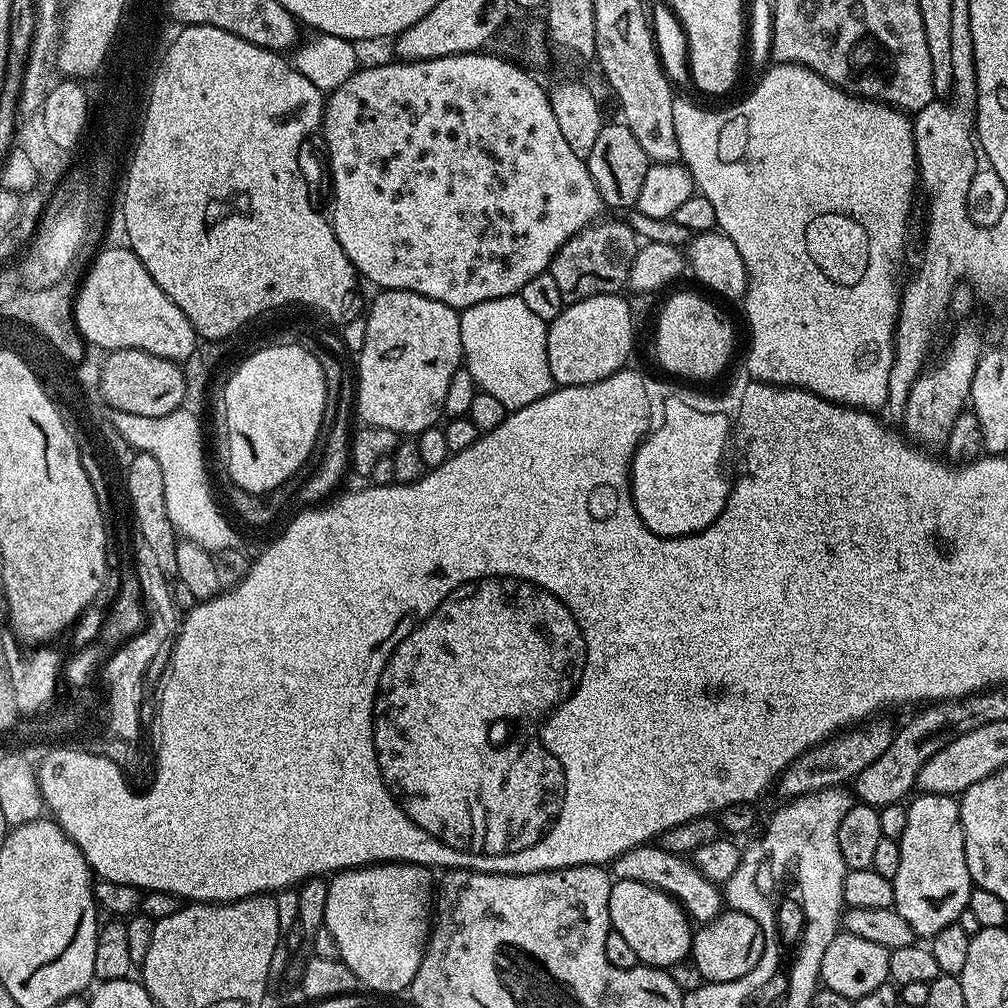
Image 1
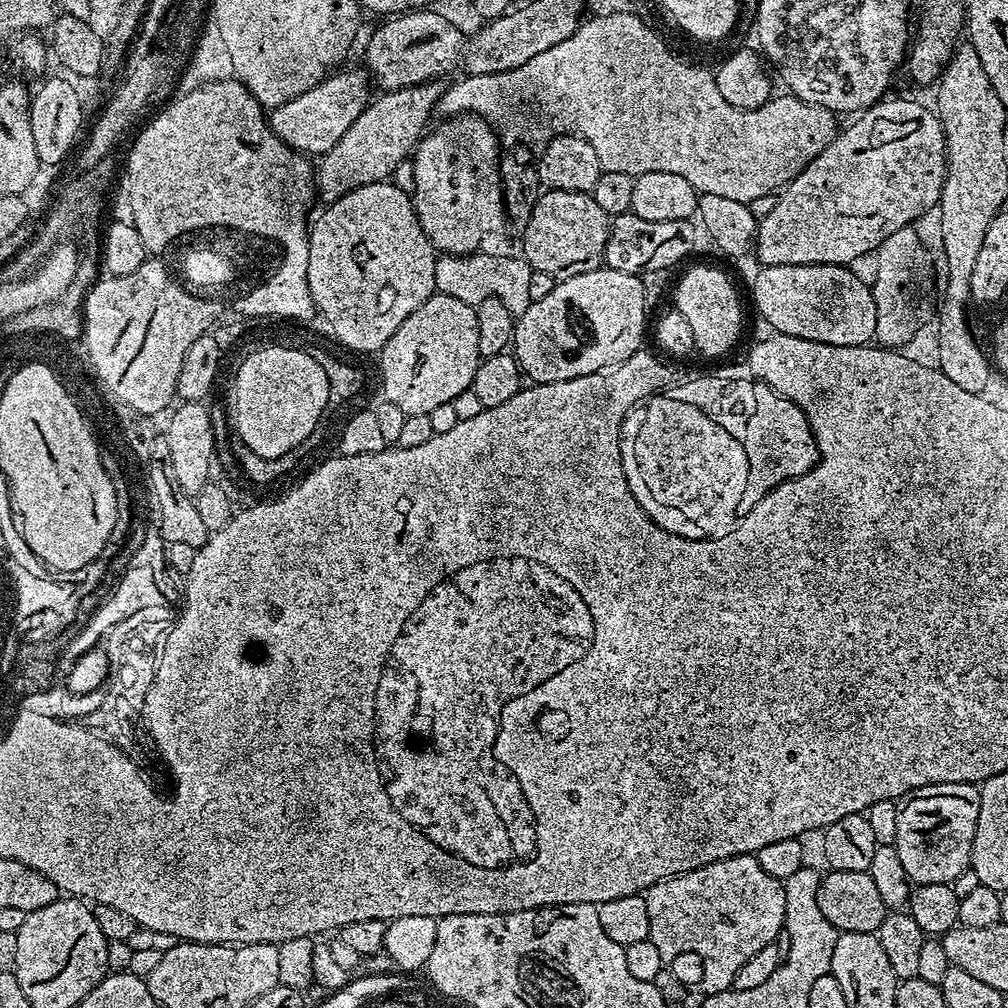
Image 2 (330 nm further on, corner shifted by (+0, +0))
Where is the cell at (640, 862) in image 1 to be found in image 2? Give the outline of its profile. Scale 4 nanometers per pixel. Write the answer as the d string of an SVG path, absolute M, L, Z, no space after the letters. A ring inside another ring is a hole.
M752 854L722 858L659 880L642 895L650 918L648 940L654 942L665 962L672 962L683 952L693 952L704 971L699 987L708 994L729 991L739 968L762 946L777 943L776 935L784 932L784 885L778 878L770 878Z

